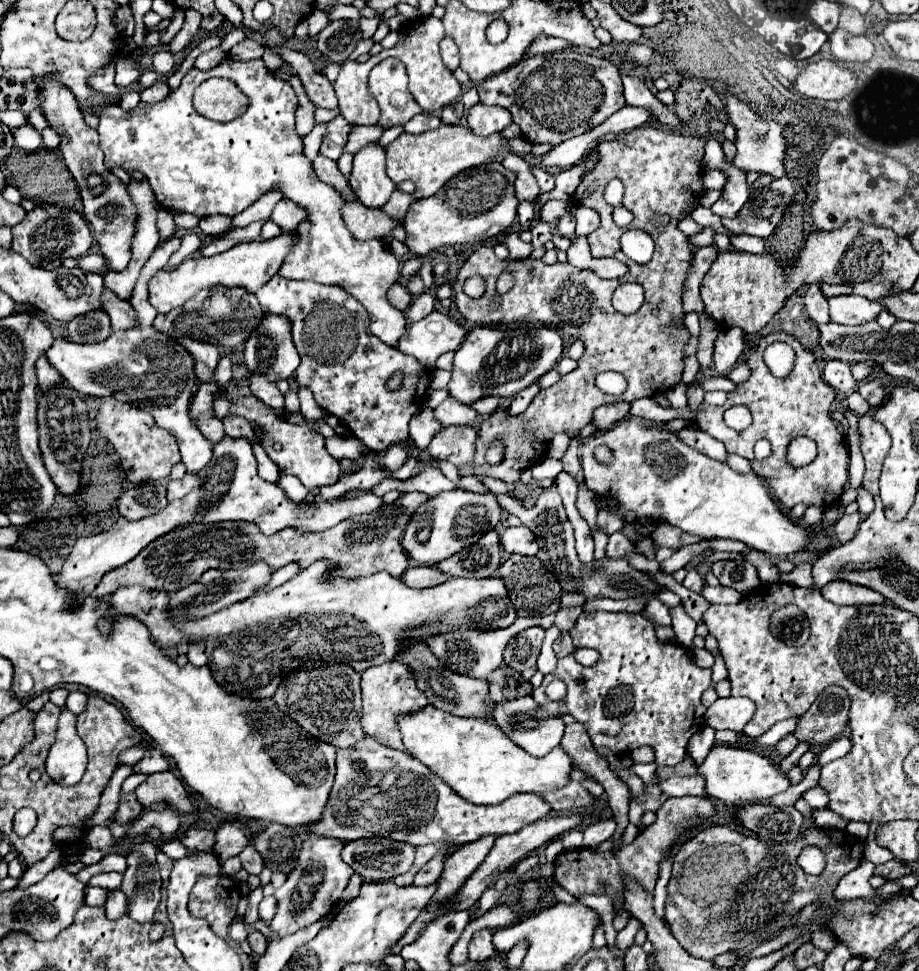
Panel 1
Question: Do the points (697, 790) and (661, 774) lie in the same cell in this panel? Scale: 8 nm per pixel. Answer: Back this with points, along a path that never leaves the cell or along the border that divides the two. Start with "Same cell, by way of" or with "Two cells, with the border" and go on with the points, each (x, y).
Same cell, by way of (666, 773)

